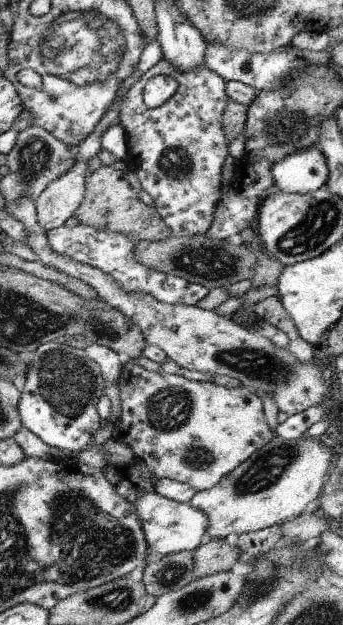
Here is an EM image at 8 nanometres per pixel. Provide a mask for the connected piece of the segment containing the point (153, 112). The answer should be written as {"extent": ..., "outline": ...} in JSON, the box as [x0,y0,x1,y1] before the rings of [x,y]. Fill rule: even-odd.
{"extent":[119,59,228,237],"outline":[[[159,59],[155,66],[151,66],[129,88],[131,90],[127,90],[119,102],[119,124],[123,127],[127,145],[126,167],[135,174],[141,188],[151,197],[151,208],[161,216],[171,234],[176,237],[203,235],[211,226],[215,204],[221,196],[220,172],[227,156],[227,140],[222,129],[222,114],[228,101],[225,81],[215,72],[207,70],[205,65],[189,72],[179,72],[177,68],[171,68],[167,60]],[[153,76],[169,76],[175,80],[177,88],[175,94],[163,104],[146,107],[142,92],[147,81]]]}

